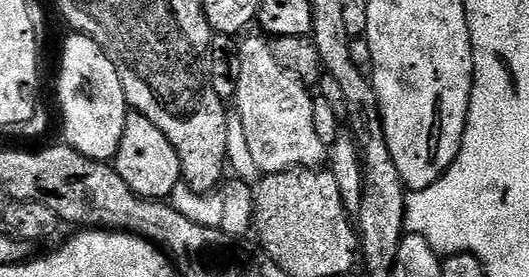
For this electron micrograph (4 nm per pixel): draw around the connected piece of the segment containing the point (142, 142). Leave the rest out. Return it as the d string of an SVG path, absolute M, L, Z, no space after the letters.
M136 112L125 115L115 169L117 175L123 180L123 184L127 184L131 192L144 198L168 199L175 186L183 180L179 152L175 152L171 140L167 140L167 136L163 136L163 132L159 132L159 128L155 128L155 124L147 120L147 116Z

